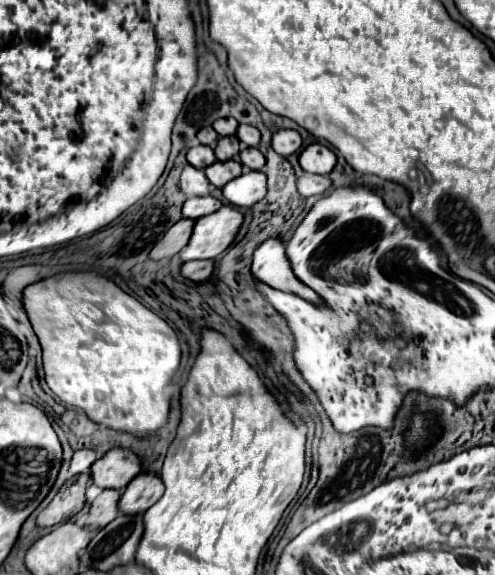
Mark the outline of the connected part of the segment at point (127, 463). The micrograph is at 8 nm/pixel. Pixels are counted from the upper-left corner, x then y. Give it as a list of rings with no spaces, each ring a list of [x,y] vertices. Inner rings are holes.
[[[122,447],[110,449],[92,465],[92,481],[102,489],[124,489],[140,473],[140,457]]]

